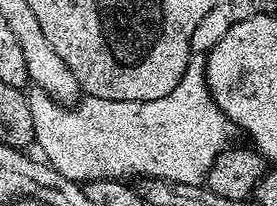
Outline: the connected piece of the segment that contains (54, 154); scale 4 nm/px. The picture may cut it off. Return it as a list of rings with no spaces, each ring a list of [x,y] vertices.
[[[193,55],[178,86],[174,86],[170,94],[153,100],[107,100],[85,95],[75,106],[69,106],[58,103],[45,92],[29,91],[27,98],[30,118],[34,118],[35,147],[44,151],[43,159],[47,163],[77,182],[118,180],[128,178],[131,172],[145,172],[143,175],[148,178],[199,184],[207,177],[214,158],[229,147],[231,140],[228,139],[234,133],[232,121],[216,105],[208,88],[208,79],[204,77],[205,63],[203,55]]]

